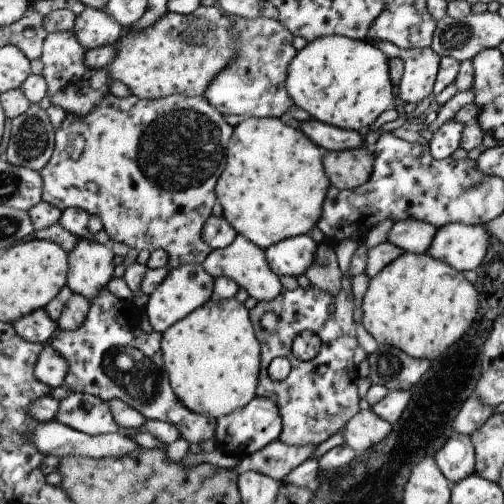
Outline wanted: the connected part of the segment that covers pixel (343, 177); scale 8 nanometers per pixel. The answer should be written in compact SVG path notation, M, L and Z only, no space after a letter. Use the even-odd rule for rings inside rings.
M363 147L339 152L326 151L322 156L322 167L335 188L355 189L370 177L373 159L373 154Z

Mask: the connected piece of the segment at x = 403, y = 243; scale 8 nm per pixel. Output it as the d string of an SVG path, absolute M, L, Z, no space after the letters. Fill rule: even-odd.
M417 219L394 222L387 232L386 240L408 253L423 254L435 234L436 228Z

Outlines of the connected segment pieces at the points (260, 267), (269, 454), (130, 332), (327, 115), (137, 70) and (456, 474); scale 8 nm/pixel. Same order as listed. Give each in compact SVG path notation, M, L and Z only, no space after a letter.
M236 234L235 238L222 249L211 249L202 262L202 267L212 279L215 277L227 277L243 288L248 296L257 301L270 301L278 295L282 289L279 277L271 272L264 257L264 249L255 246L243 235Z
M277 439L266 444L257 452L243 457L233 469L236 470L237 474L255 471L282 482L289 472L311 456L315 447L312 444L286 445Z
M102 288L89 302L90 307L84 321L75 330L58 329L48 341L68 364L61 385L67 387L69 392L87 393L105 402L109 399L122 400L144 419L167 421L172 424L179 436L188 443L200 444L205 440L213 440L216 419L191 412L173 394L160 355L161 333L155 331L147 333L139 328L141 310L133 304L133 301L117 299L106 288Z
M339 35L319 37L308 42L289 61L285 90L292 103L305 110L311 119L364 132L396 100L387 62L387 56L367 40L354 41Z
M213 4L199 5L193 12L180 15L167 11L155 24L137 31L133 26L125 28L121 38L114 44L114 59L103 69L111 80L119 80L130 90L131 95L143 100L157 100L169 95L184 97L201 97L212 79L220 73L228 63L242 54L243 38L237 38L236 30L232 29L235 18L225 15Z
M453 431L430 455L451 485L474 472L474 448L468 435Z

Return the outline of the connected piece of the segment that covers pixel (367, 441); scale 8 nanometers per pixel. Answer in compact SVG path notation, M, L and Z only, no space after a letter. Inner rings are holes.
M371 409L358 410L343 427L343 445L349 445L357 455L381 442L390 432L392 424L377 416Z

